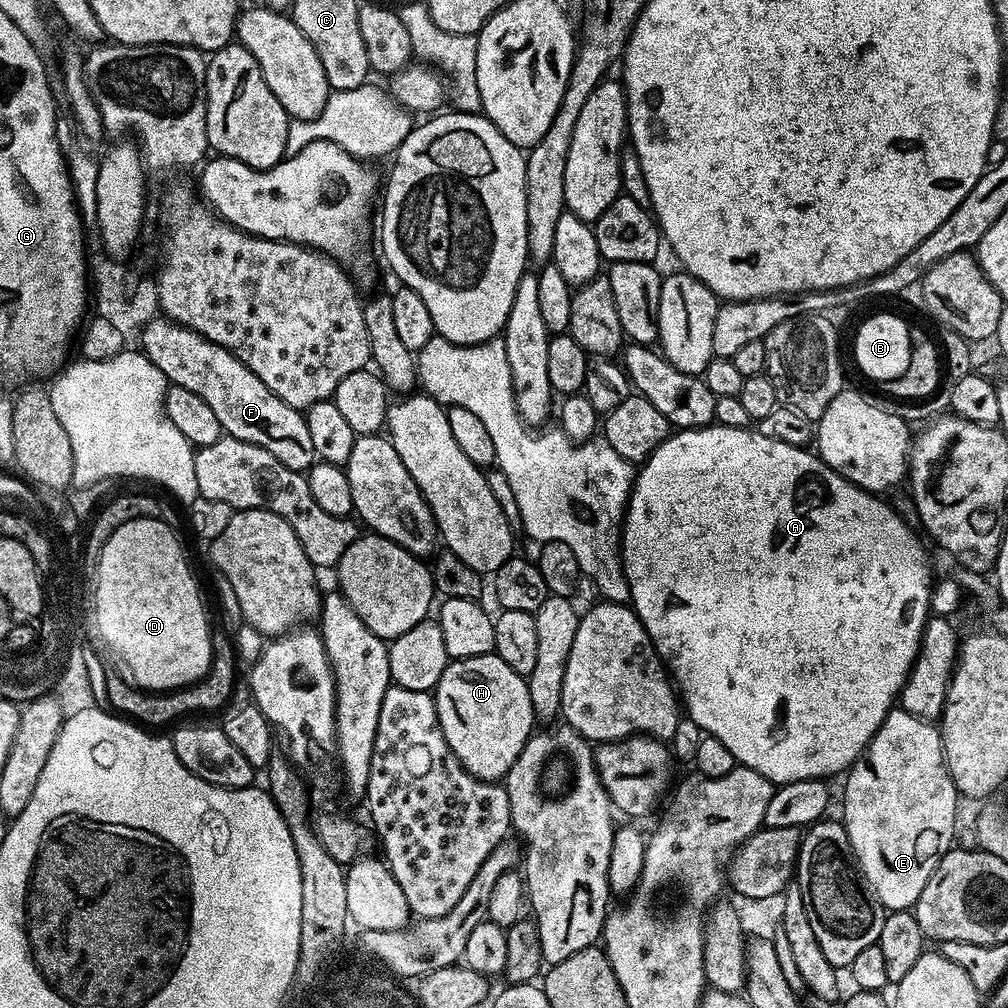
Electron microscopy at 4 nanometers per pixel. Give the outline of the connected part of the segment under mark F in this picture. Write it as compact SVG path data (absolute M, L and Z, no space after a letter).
M162 316L156 317L145 326L140 346L150 361L164 372L171 385L186 389L192 394L198 394L206 402L217 417L223 433L236 440L262 446L283 465L289 466L295 472L305 473L315 463L313 442L310 439L310 430L306 427L303 413L278 398L252 370L224 347Z

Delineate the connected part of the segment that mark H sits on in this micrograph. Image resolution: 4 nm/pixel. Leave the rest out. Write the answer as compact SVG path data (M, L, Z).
M495 654L452 660L442 670L442 678L434 689L434 699L442 734L466 771L480 780L503 781L514 766L518 754L522 754L526 742L532 737L532 723L538 720L530 702L527 679L510 670L510 666L506 666L506 662L502 662L502 658Z

